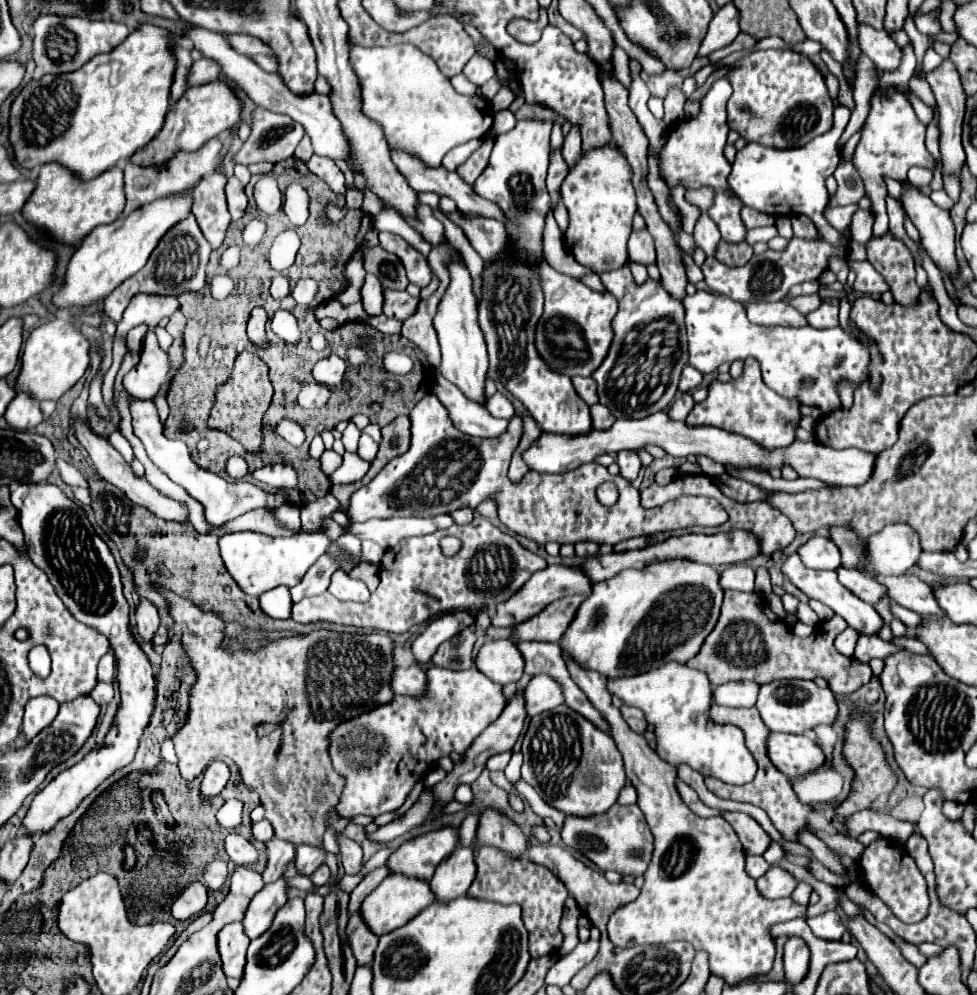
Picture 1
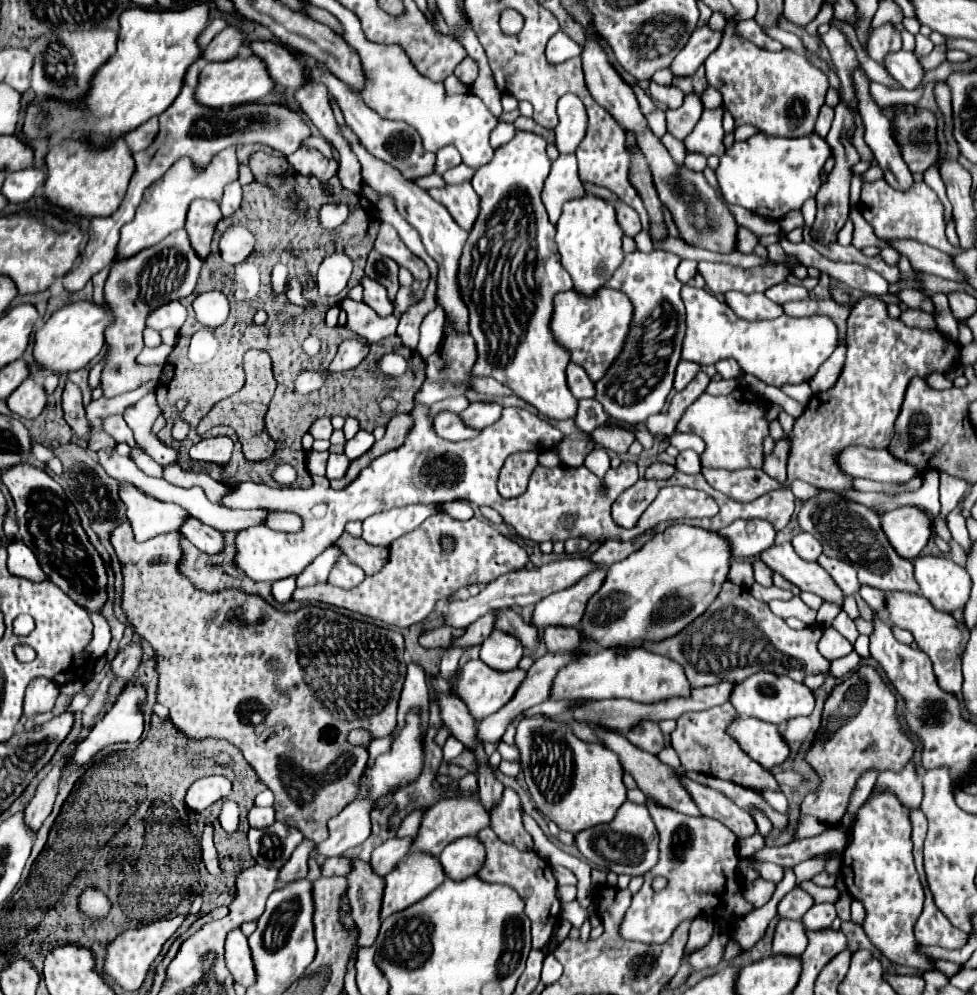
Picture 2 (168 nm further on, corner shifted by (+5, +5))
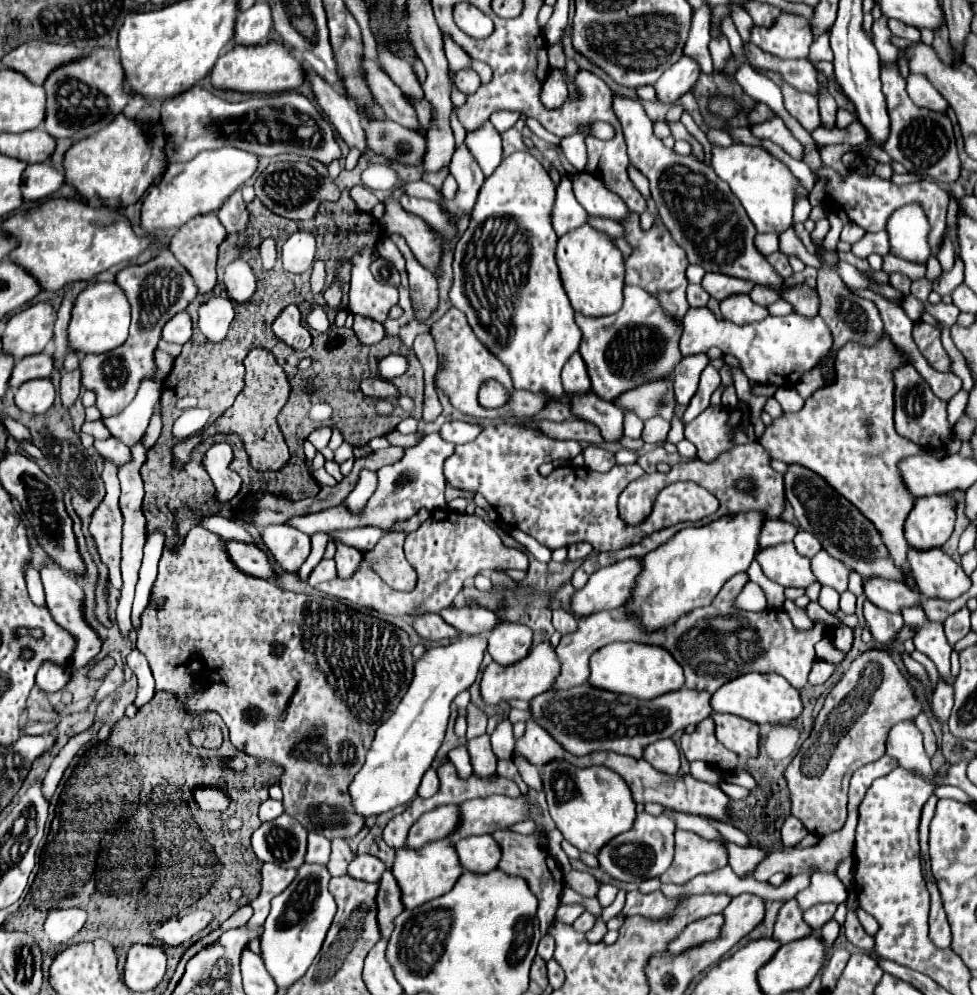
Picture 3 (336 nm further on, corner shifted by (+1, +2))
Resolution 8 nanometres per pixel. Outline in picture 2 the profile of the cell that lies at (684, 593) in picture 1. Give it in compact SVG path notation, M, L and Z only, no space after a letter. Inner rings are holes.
M686 524L668 526L664 532L654 534L654 538L646 542L638 552L608 568L602 590L588 602L586 614L582 618L584 634L598 640L602 648L626 648L626 642L630 640L664 640L678 634L694 618L704 614L704 610L714 602L722 588L722 582L726 582L728 578L730 558L730 540L722 538L718 532Z

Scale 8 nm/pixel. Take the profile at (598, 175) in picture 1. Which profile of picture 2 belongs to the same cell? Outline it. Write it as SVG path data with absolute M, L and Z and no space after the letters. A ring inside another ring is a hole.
M584 194L578 200L566 202L562 216L556 224L556 246L562 258L562 266L572 276L574 292L584 298L594 298L600 288L606 286L614 270L622 264L622 230L616 222L616 212L602 198Z

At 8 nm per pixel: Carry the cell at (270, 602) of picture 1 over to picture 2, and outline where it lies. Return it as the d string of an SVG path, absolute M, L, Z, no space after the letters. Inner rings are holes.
M286 578L282 582L276 582L272 588L272 594L278 602L288 602L292 598L292 592L296 588L296 578Z

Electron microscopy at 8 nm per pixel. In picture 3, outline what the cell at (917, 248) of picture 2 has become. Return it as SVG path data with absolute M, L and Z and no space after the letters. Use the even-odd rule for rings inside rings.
M880 231L880 233L866 233L858 243L852 245L852 253L858 255L858 257L868 257L870 253L888 255L888 253L890 253L888 233L886 233L886 231Z

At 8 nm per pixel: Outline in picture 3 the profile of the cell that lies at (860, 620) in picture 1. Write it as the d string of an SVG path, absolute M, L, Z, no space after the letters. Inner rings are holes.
M794 543L774 545L770 549L758 551L756 561L760 563L764 575L782 587L810 587L816 583L816 577L810 569L810 559L802 557Z

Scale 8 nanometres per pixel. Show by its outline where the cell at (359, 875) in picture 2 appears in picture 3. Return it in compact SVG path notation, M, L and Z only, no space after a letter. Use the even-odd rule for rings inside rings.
M384 871L384 875L378 881L376 905L378 905L378 927L380 927L380 935L384 939L388 939L394 917L398 913L402 913L402 901L398 897L398 883L396 883L392 871Z

